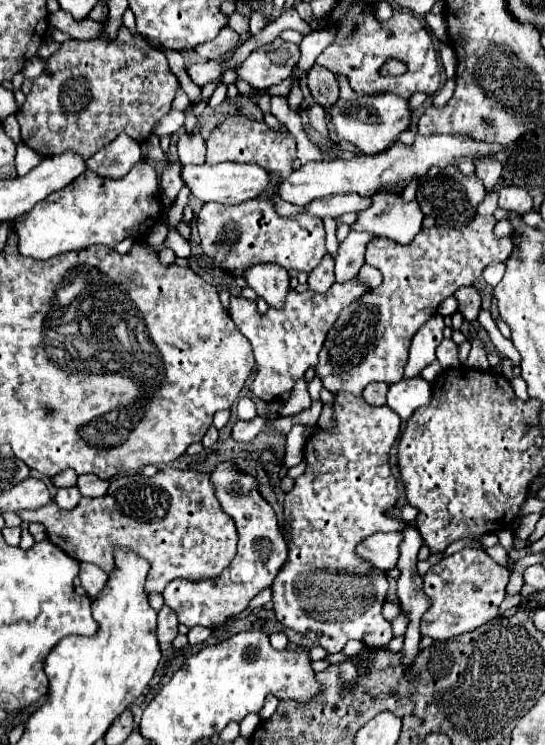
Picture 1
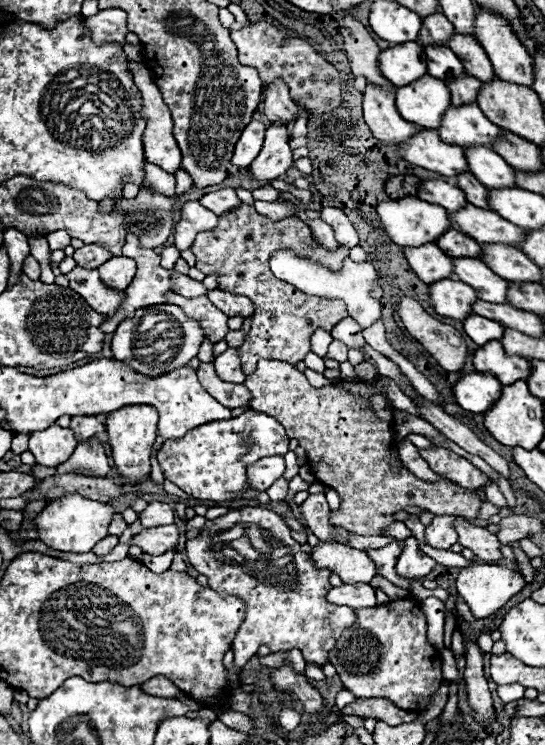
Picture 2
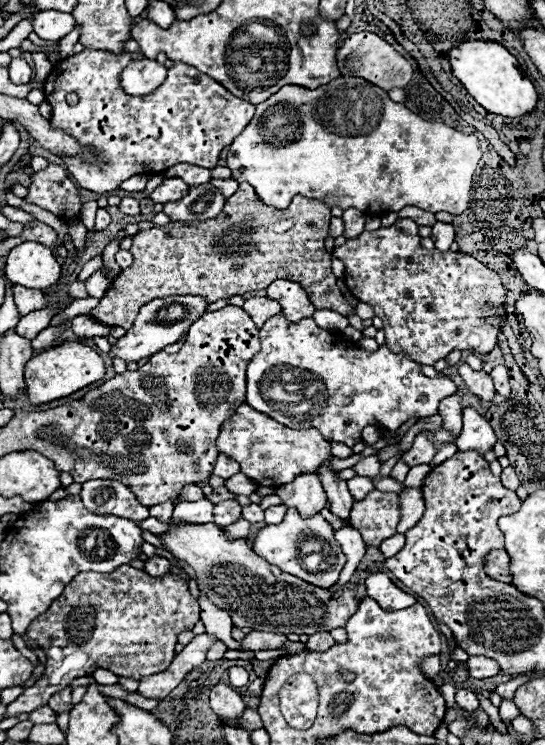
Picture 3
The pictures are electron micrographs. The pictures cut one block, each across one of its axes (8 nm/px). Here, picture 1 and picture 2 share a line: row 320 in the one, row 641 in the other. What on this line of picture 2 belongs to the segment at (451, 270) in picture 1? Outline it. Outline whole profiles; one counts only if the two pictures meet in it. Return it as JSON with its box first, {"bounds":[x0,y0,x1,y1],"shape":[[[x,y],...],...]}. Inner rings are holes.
{"bounds":[328,598,442,712],"shape":[[[416,598],[356,610],[356,626],[336,640],[328,662],[356,698],[386,698],[410,712],[424,710],[430,700],[420,698],[430,698],[442,682],[442,660],[426,642],[426,618]]]}

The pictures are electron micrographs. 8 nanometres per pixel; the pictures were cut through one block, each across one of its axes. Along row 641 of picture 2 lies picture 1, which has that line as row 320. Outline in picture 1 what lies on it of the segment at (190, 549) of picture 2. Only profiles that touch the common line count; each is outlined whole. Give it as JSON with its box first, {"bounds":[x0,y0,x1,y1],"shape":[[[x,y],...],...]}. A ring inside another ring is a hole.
{"bounds":[230,278,370,402],"shape":[[[352,278],[344,284],[334,282],[326,294],[318,294],[312,290],[296,292],[290,290],[286,294],[286,302],[282,308],[268,308],[266,314],[260,314],[254,300],[242,296],[230,296],[230,316],[248,336],[254,358],[256,358],[256,376],[252,382],[252,394],[260,400],[272,402],[278,396],[292,390],[292,386],[304,376],[308,368],[314,368],[318,362],[318,352],[326,340],[328,330],[334,326],[338,314],[350,304],[358,302],[366,292],[370,292],[368,284],[362,284],[358,278]]]}

